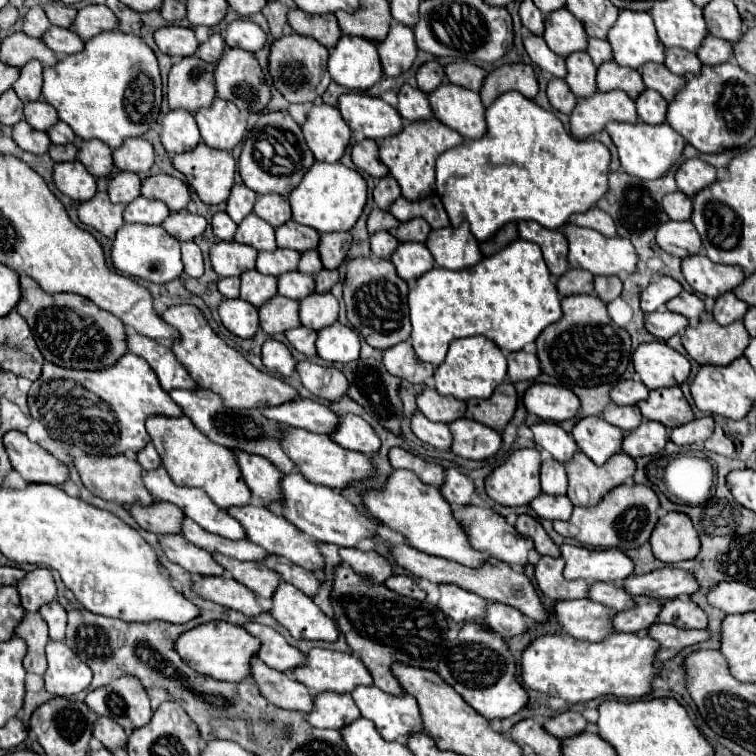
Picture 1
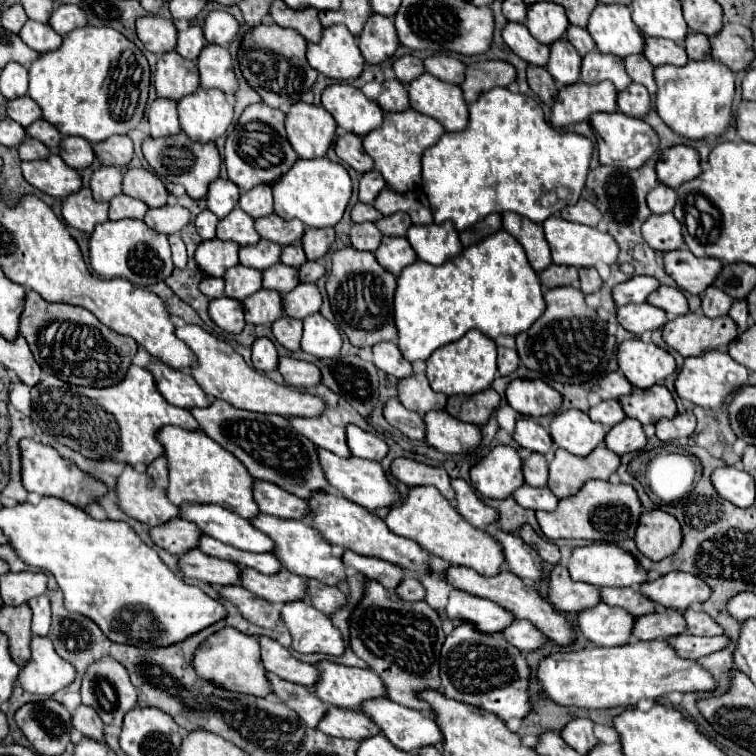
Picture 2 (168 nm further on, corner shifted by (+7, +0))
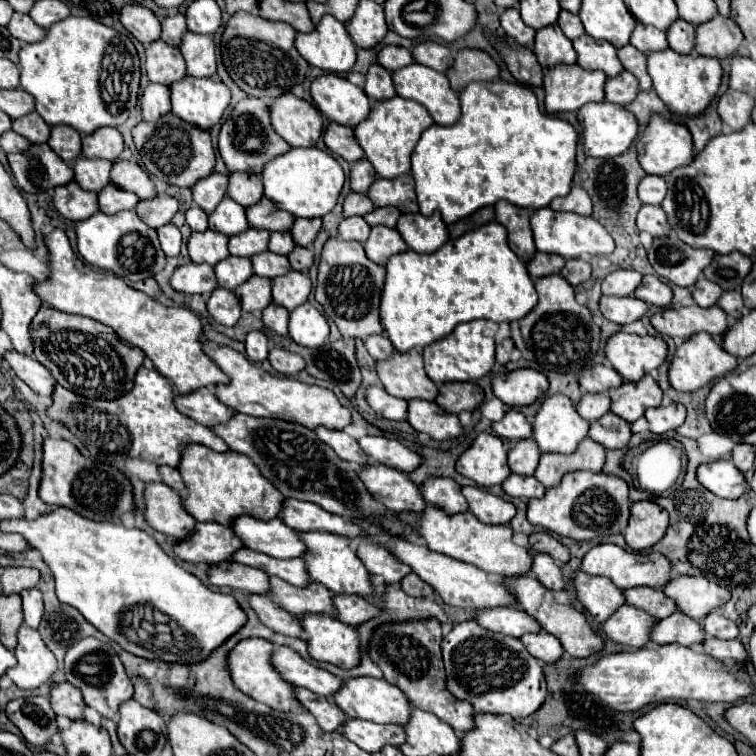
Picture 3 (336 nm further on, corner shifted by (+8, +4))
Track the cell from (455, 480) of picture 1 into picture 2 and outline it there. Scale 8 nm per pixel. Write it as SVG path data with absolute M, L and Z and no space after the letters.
M451 479L451 487L455 491L455 509L457 513L469 521L473 527L481 529L481 527L487 527L489 523L495 523L497 521L497 513L495 509L487 507L477 495L475 491L469 487L469 483L465 479Z

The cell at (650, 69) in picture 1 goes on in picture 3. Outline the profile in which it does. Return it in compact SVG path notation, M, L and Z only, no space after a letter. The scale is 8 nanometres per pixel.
M624 45L618 49L618 59L624 65L624 69L630 71L638 79L640 89L648 91L652 87L652 79L646 71L646 55L644 53L636 51L632 45Z

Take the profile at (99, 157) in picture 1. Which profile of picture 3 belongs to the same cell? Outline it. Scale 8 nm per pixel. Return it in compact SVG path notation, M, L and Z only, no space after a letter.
M68 125L52 127L48 145L66 163L74 161L82 153L82 137L78 131L72 131L72 127L68 127Z

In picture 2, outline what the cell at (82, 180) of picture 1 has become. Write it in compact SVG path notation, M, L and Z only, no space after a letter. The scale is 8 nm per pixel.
M49 155L41 161L23 161L23 177L39 191L51 197L67 197L81 189L81 177L59 155Z

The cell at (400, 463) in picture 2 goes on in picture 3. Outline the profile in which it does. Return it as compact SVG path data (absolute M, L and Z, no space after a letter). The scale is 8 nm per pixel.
M448 477L428 479L422 485L422 495L424 495L426 503L442 509L446 515L456 515L456 513L468 511L468 501L464 499L460 485Z

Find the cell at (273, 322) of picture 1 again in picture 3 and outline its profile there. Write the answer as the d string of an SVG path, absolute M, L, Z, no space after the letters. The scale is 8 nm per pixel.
M252 275L248 281L244 281L240 287L234 289L240 305L244 311L262 311L270 301L272 301L272 291L270 291L270 279L266 277L256 277Z

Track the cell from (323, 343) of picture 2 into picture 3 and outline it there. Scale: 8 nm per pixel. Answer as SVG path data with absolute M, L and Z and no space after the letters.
M302 303L294 311L290 311L288 333L296 343L304 347L320 347L328 339L330 327L316 307L312 307L310 303Z

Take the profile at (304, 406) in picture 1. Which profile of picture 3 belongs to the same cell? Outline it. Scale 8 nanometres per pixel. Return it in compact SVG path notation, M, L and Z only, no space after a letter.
M318 427L316 429L316 435L326 445L330 445L340 459L350 461L350 463L356 463L358 467L364 467L364 465L370 463L370 457L364 455L364 451L360 449L358 441L352 439L350 435L346 435L344 431L324 431L324 427Z

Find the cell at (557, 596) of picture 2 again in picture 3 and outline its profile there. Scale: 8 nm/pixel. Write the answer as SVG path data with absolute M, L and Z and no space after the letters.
M584 571L576 575L576 595L598 623L610 619L618 611L618 607L626 603L624 591L618 589L610 579L592 577Z

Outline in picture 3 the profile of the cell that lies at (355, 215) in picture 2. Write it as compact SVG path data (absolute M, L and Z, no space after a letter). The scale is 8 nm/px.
M350 191L346 195L346 199L344 199L344 215L346 217L350 217L350 215L366 215L372 209L374 209L374 205L368 199L368 195L364 195L364 193Z

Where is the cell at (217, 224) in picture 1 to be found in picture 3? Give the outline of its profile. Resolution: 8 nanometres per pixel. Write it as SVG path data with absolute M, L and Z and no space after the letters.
M192 205L192 207L186 211L186 223L188 223L188 227L190 227L192 231L206 231L206 229L208 229L208 215L206 215L200 207Z

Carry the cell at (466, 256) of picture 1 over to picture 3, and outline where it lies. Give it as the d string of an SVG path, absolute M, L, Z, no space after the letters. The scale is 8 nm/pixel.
M438 211L430 217L424 217L422 213L400 215L396 229L412 251L436 251L436 247L442 247L448 241L448 229Z

